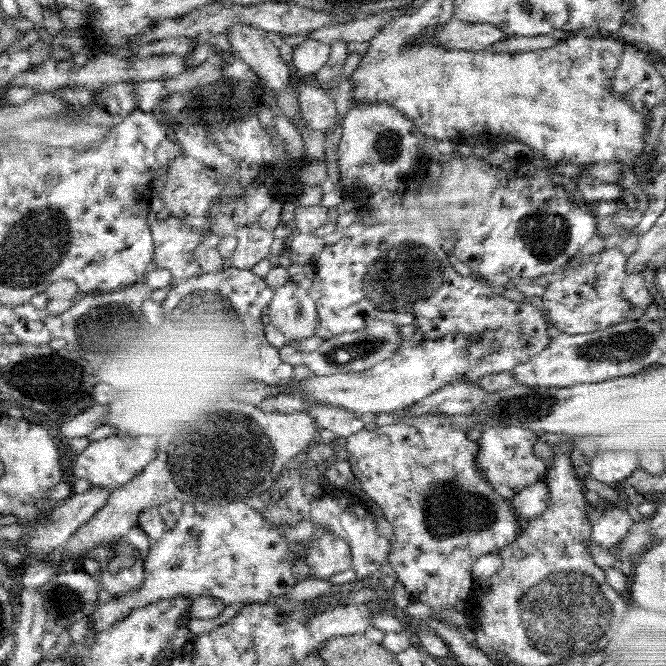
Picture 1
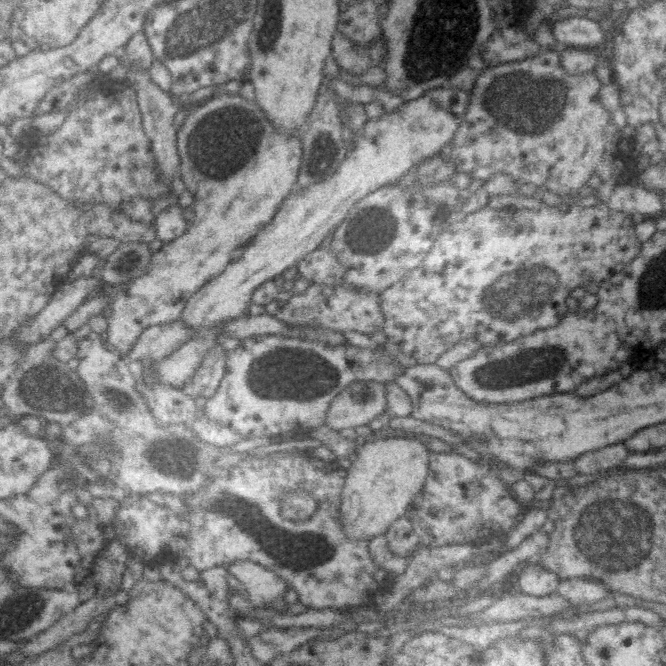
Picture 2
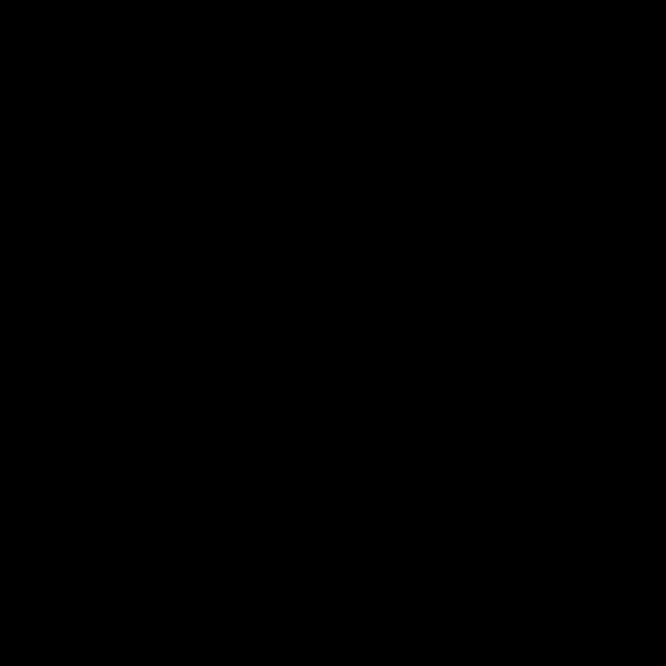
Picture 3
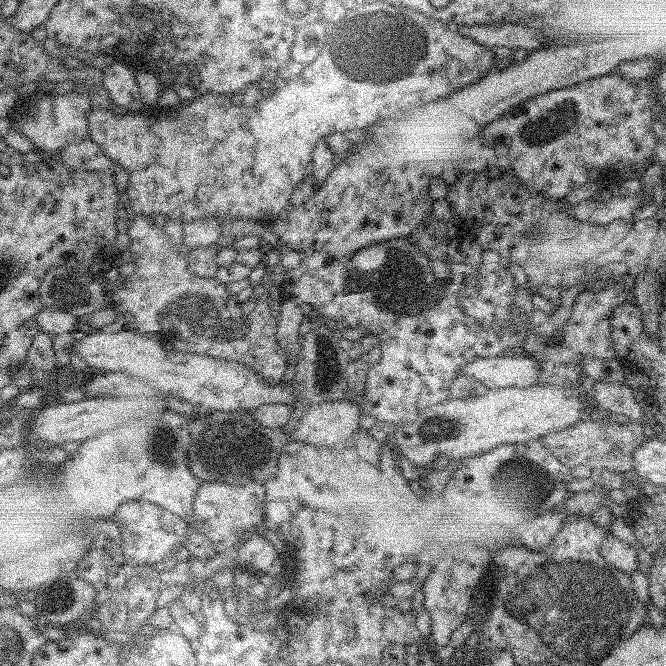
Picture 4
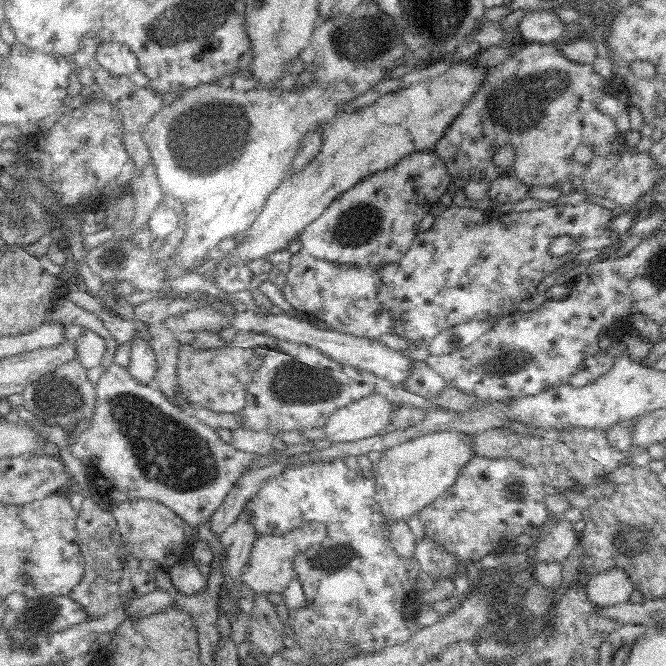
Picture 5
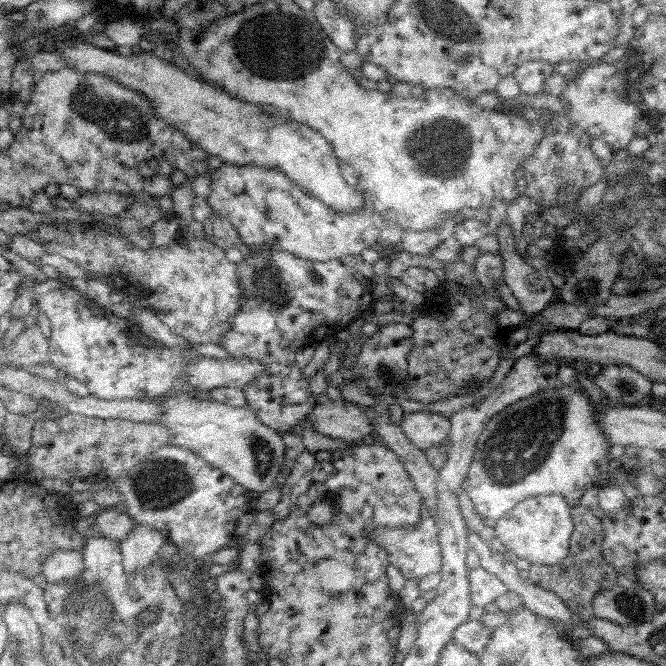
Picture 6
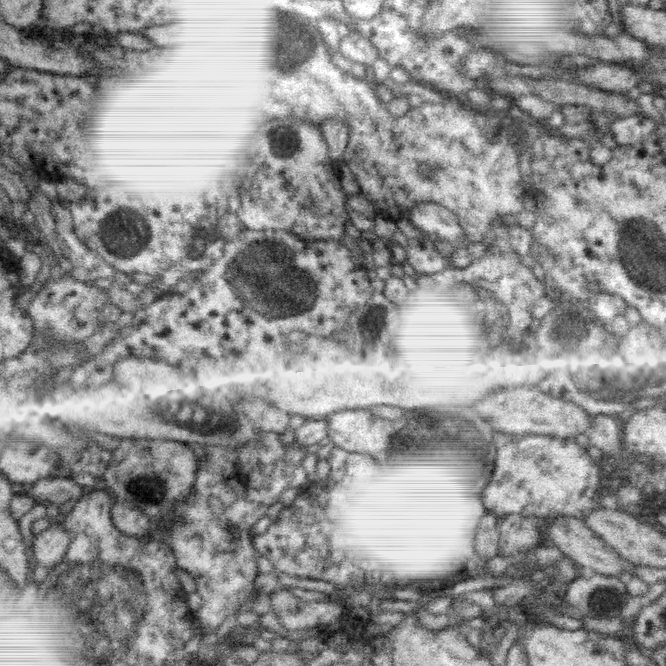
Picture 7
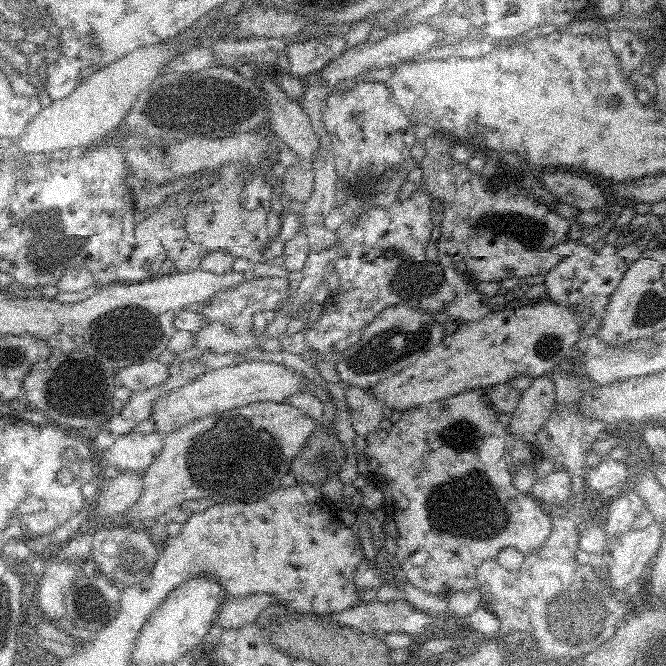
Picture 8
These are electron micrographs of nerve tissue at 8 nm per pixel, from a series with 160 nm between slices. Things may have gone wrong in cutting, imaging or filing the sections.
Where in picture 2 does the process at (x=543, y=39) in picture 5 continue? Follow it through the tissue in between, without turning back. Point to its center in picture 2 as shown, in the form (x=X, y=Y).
(x=577, y=32)

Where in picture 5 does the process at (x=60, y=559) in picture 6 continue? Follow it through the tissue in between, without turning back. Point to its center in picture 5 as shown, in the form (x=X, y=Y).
(x=608, y=589)

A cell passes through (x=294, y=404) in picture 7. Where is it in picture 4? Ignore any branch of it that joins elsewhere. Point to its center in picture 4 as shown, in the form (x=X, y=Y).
(x=217, y=386)

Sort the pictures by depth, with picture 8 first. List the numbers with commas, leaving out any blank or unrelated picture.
8, 1, 7, 4, 6, 5, 2

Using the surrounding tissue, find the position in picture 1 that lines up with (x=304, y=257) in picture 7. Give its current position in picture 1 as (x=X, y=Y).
(x=369, y=258)

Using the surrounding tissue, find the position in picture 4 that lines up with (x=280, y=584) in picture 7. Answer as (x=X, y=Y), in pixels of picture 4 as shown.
(x=391, y=581)

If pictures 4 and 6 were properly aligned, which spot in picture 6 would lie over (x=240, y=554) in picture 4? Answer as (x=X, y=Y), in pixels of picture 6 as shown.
(x=439, y=556)

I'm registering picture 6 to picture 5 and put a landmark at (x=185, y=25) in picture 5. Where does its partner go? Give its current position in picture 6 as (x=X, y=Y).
(x=463, y=32)

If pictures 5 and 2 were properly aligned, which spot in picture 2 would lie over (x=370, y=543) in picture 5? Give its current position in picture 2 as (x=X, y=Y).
(x=353, y=536)

